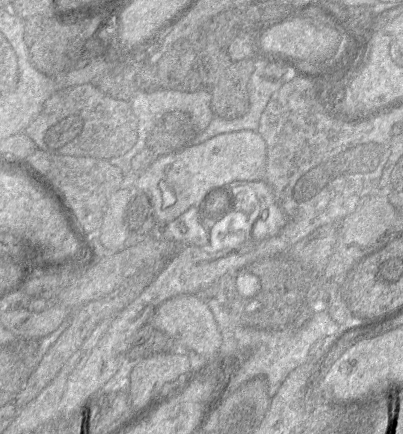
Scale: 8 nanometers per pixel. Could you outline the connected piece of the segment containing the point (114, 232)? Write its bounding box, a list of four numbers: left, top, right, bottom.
[97,188,131,253]

